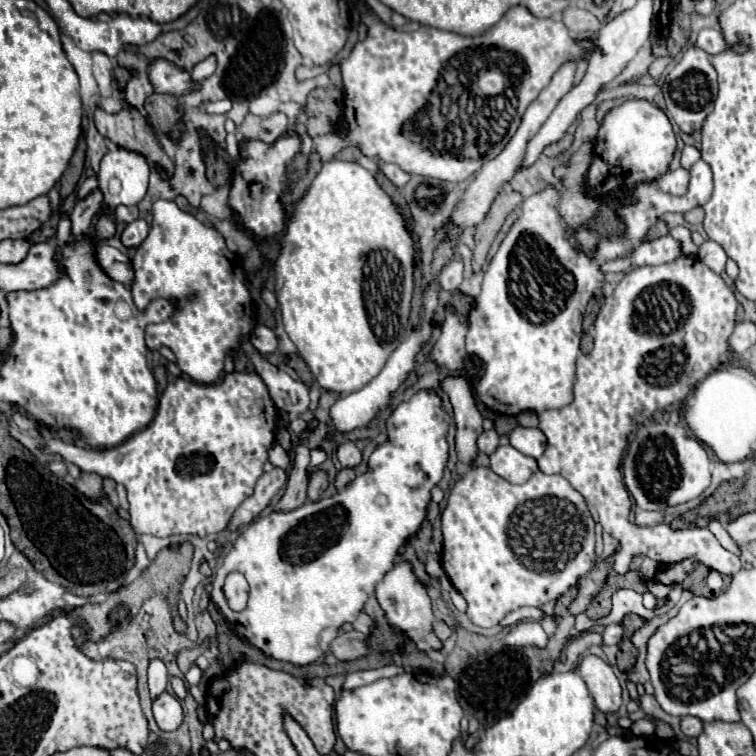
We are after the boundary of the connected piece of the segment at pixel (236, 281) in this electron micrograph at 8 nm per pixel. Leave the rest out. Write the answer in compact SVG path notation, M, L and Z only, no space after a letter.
M156 200L152 206L152 226L150 226L148 238L136 248L132 266L134 266L134 282L132 282L130 290L132 290L134 304L140 312L144 312L146 306L154 298L180 300L180 314L172 316L170 320L166 320L162 324L146 326L146 346L152 352L160 350L162 346L170 348L176 354L180 370L190 380L194 380L198 384L218 382L224 372L226 352L240 348L242 340L248 338L256 326L252 298L246 288L244 268L242 268L238 256L226 248L222 234L214 228L206 228L192 214L182 212L172 200Z

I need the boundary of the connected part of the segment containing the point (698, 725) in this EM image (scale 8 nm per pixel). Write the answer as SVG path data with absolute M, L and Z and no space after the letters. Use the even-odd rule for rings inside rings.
M686 716L682 718L682 732L688 736L688 738L698 738L702 734L702 722L694 716Z

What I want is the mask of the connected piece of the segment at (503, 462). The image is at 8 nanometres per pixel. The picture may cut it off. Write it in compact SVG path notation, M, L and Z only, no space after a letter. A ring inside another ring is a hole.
M498 446L490 454L490 468L512 484L524 484L536 470L538 464L534 458L518 452L514 446Z

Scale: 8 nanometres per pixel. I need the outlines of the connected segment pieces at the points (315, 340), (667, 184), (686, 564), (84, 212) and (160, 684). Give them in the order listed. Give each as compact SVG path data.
M324 162L306 196L290 216L276 266L276 296L284 330L306 360L322 390L340 396L364 388L406 338L414 294L414 238L396 202L380 188L374 174L356 162Z
M678 168L674 172L666 172L664 176L658 178L658 184L664 192L680 196L686 192L688 188L688 170L686 168Z
M684 558L682 562L676 564L662 564L654 576L654 580L666 584L666 586L680 586L682 580L696 570L696 558Z
M88 196L88 198L80 200L74 206L74 210L70 214L70 222L72 222L72 230L70 232L72 232L72 238L78 238L78 236L88 232L90 220L92 220L94 212L98 210L98 206L100 206L100 200L96 196Z
M152 660L148 666L148 688L152 702L166 690L168 686L168 672L162 660Z

